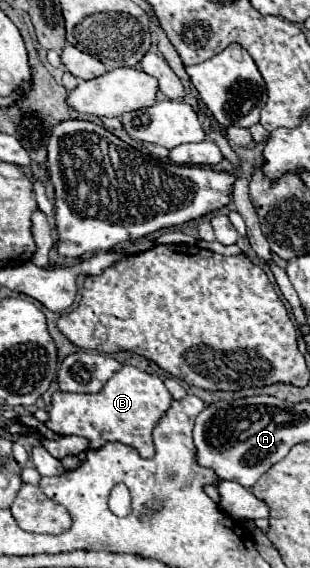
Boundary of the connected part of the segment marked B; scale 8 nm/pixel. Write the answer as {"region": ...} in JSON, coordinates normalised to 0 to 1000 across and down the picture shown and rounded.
{"region":[[[403,641],[371,655],[352,673],[313,694],[223,694],[184,687],[165,704],[158,739],[145,743],[177,764],[242,764],[287,775],[287,792],[319,792],[352,778],[390,778],[429,785],[455,803],[481,806],[500,799],[487,761],[513,732],[545,718],[552,694],[526,669],[487,662],[423,641]]]}

